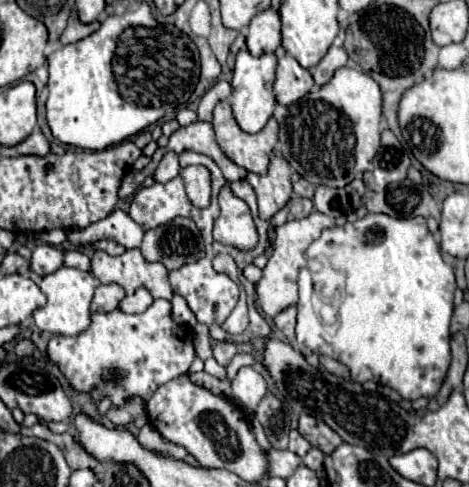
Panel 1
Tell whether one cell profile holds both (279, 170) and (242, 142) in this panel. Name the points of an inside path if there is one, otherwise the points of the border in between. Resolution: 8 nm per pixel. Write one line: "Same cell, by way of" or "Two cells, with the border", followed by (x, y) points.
Two cells, with the border (249, 173), (256, 173), (259, 175), (264, 175), (265, 173), (268, 173), (271, 157), (275, 153)

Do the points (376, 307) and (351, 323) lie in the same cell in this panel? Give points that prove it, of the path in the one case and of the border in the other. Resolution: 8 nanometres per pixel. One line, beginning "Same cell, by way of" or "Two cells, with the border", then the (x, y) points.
Same cell, by way of (363, 314)

